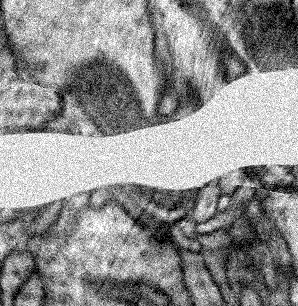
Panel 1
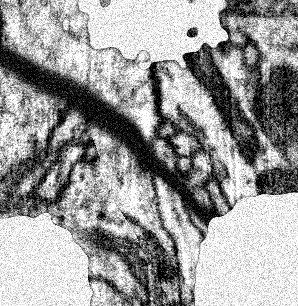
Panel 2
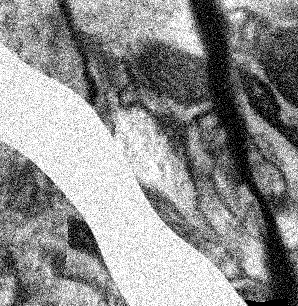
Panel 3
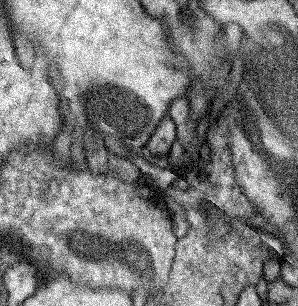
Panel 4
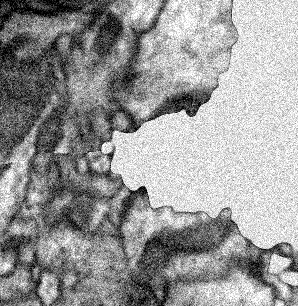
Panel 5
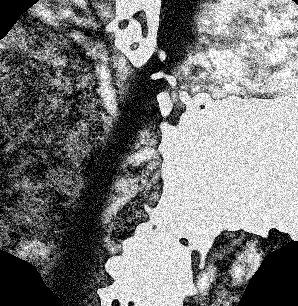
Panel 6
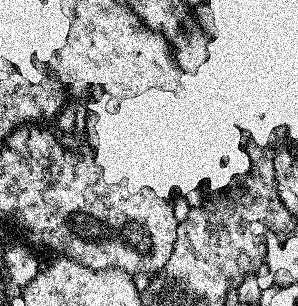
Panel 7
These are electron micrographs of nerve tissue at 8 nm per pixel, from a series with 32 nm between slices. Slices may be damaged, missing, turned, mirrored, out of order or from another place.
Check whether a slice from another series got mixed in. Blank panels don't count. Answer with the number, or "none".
6

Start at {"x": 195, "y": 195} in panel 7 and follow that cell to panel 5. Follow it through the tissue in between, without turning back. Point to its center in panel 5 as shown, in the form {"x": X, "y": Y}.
{"x": 97, "y": 214}

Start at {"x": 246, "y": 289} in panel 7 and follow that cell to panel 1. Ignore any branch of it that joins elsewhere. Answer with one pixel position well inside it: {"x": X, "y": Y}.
{"x": 251, "y": 305}

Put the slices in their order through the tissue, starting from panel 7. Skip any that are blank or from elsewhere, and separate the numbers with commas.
7, 4, 5, 3, 1, 2

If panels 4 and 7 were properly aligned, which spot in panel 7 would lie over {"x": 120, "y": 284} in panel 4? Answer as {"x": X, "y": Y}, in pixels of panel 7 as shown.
{"x": 122, "y": 268}

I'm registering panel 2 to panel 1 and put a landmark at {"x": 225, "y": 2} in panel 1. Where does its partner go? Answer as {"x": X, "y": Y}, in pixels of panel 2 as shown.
{"x": 239, "y": 66}

